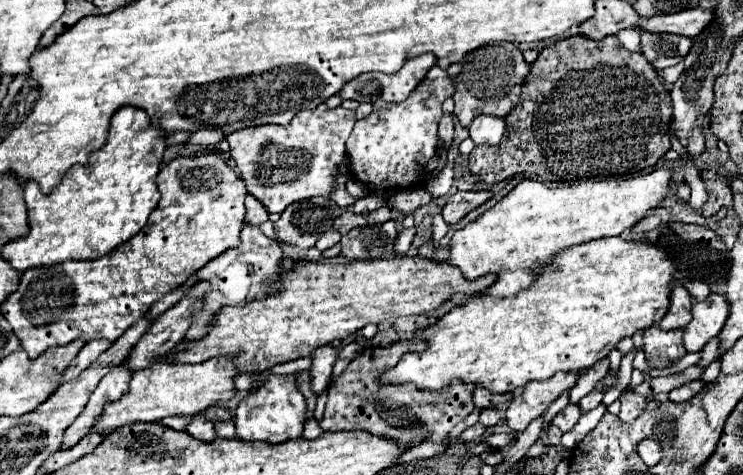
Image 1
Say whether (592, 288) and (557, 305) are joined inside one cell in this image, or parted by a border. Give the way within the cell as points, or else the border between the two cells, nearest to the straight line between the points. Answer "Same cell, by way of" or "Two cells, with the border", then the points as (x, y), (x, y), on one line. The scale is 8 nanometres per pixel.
Same cell, by way of (576, 301)

